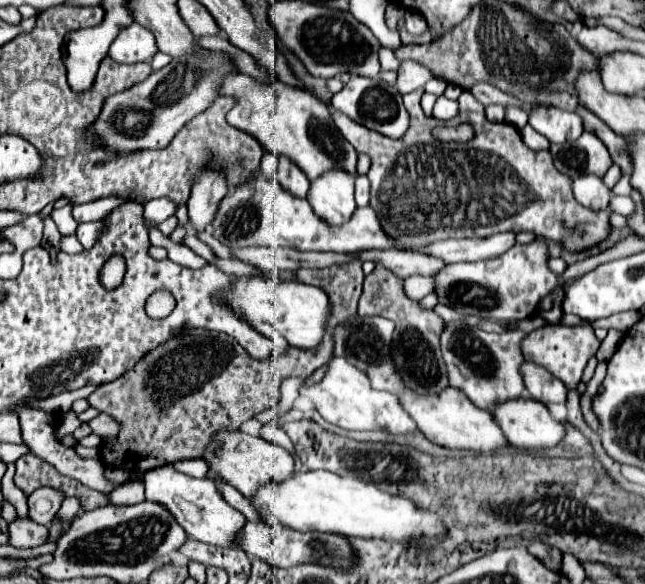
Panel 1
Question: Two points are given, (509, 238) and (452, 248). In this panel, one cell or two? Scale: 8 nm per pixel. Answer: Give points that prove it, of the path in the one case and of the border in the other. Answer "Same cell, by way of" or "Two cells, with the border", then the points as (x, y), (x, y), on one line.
Same cell, by way of (480, 249)

